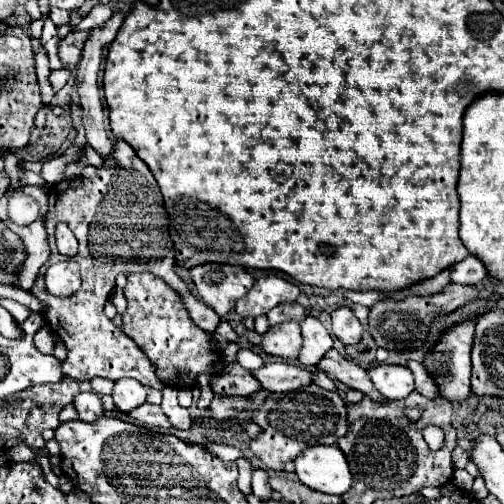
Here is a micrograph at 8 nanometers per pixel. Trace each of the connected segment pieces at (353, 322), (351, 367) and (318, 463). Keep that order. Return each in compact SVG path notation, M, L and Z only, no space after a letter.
M338 306L332 312L332 334L338 336L344 344L356 344L362 336L364 328L354 316L350 306Z
M330 348L324 358L316 364L316 370L326 372L334 378L338 378L342 384L360 390L364 394L368 394L372 400L384 400L384 396L374 388L374 384L368 380L366 370L362 366L358 366L354 360L342 358L342 354L336 348Z
M310 446L294 464L298 480L312 490L342 496L352 486L348 460L338 446Z

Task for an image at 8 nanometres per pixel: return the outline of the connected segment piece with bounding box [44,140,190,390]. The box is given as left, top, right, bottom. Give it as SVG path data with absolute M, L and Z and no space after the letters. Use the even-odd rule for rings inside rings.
M118 140L114 144L114 152L108 160L104 160L104 166L98 170L98 176L88 180L88 178L72 178L72 180L62 180L50 188L50 210L46 214L46 232L48 232L48 242L52 248L52 254L58 254L56 244L54 244L54 228L58 222L66 222L74 236L80 242L80 250L76 254L76 262L80 264L82 272L82 288L70 296L70 298L52 298L48 296L44 316L48 322L48 328L52 334L56 334L60 340L64 340L68 348L68 356L62 362L62 370L66 376L82 382L82 380L92 380L96 376L108 378L108 380L120 380L120 378L134 378L144 386L162 390L164 384L156 378L152 362L146 358L146 354L104 314L104 304L108 300L108 294L114 288L114 278L116 274L138 274L138 272L150 272L158 278L162 278L166 284L170 284L176 292L188 294L188 284L182 282L182 278L176 274L176 256L174 256L174 244L168 232L168 212L164 208L164 198L162 192L148 170L148 166L136 156L130 144L124 140Z

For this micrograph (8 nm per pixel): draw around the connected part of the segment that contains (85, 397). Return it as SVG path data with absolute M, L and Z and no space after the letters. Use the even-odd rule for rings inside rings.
M82 392L76 396L74 406L78 410L78 416L82 422L94 422L104 416L104 404L98 394L94 392Z

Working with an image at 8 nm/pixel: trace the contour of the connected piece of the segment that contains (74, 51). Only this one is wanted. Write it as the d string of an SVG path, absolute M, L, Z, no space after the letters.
M76 32L76 34L68 34L60 41L58 44L58 58L62 60L64 66L78 64L80 54L82 54L82 46L84 46L88 36L90 36L90 32Z

